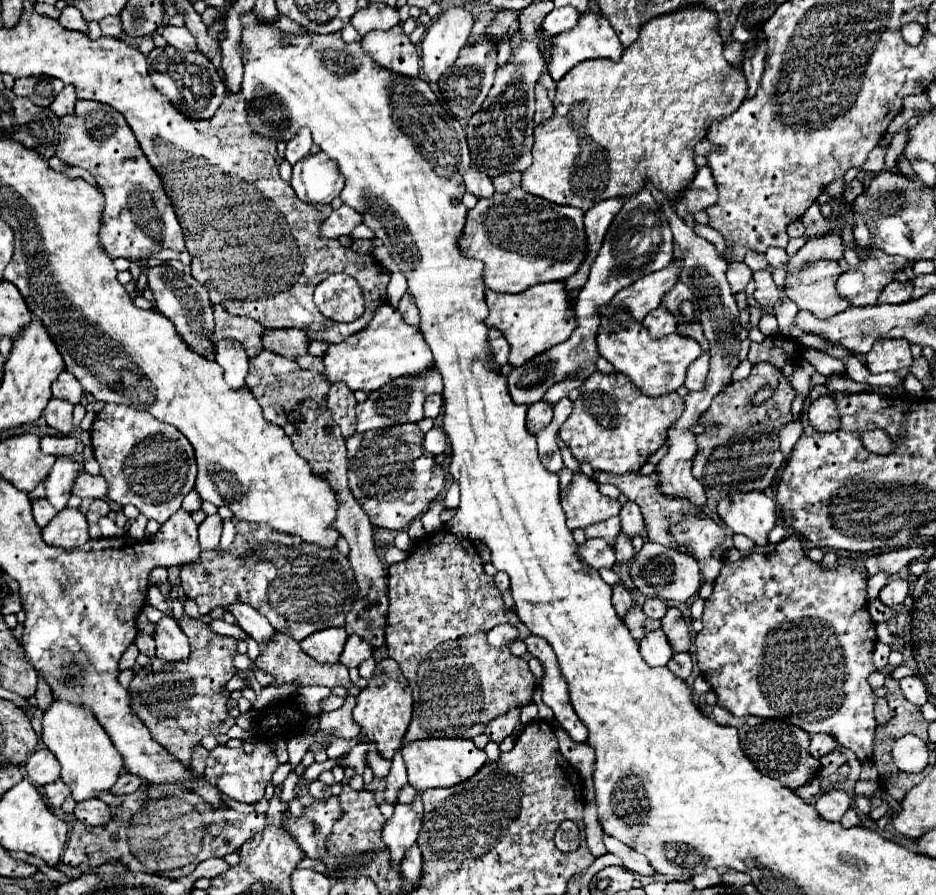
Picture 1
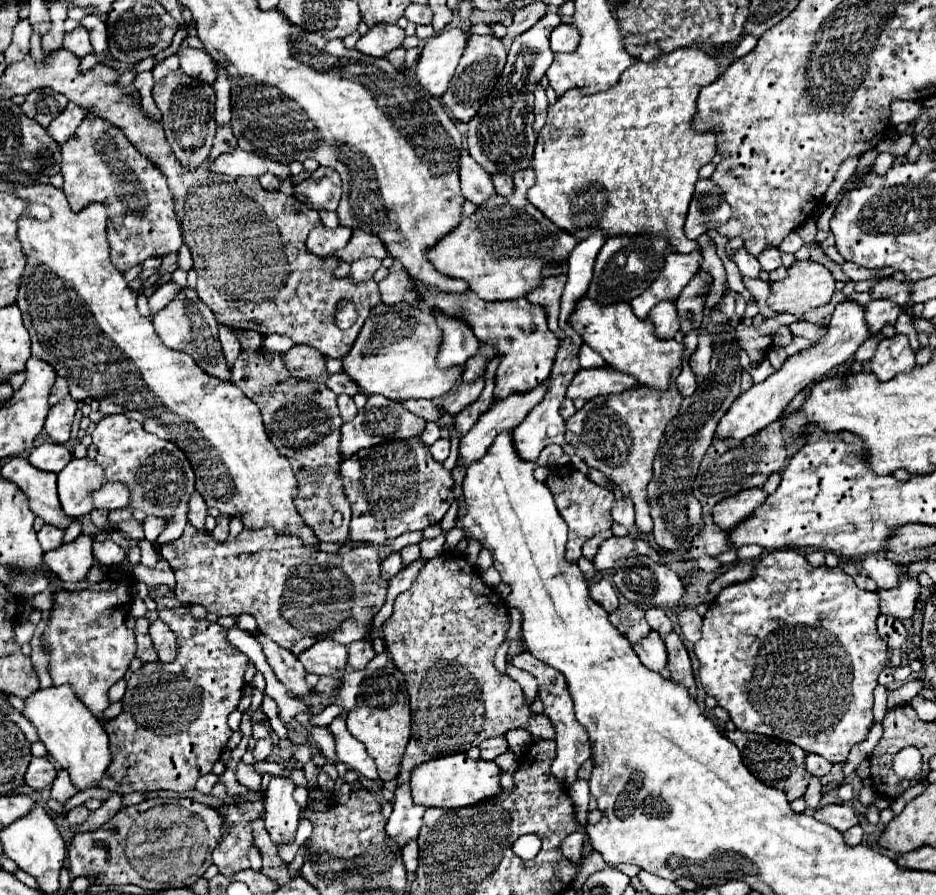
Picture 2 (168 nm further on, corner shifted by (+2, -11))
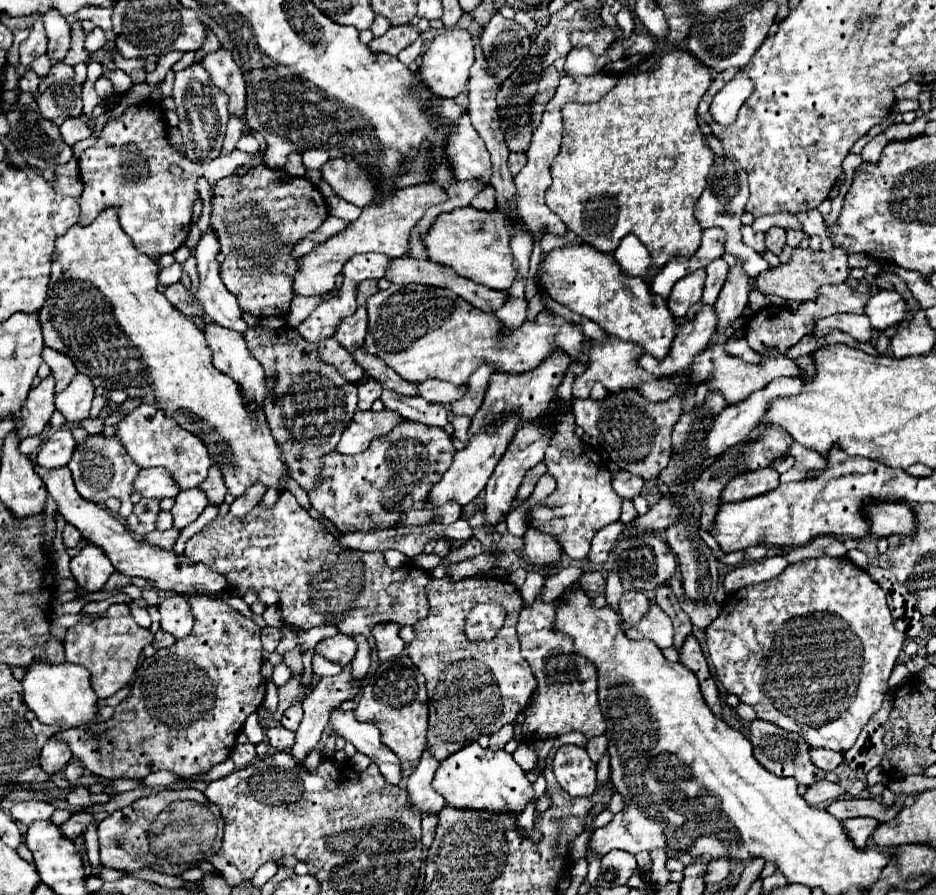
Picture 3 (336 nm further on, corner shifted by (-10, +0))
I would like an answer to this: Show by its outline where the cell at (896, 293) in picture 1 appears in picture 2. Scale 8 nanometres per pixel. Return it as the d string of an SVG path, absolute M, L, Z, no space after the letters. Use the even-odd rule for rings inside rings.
M886 299L870 301L866 305L866 323L870 323L870 333L876 335L882 331L882 327L894 325L900 313L902 313L902 307L892 301L886 301Z

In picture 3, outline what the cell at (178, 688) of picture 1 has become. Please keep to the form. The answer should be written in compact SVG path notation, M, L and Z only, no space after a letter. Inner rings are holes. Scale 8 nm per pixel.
M192 594L192 596L188 596L188 604L190 604L192 614L194 614L194 628L192 628L190 636L188 636L186 640L182 640L182 642L176 642L172 648L158 650L152 658L144 658L144 660L142 660L142 664L140 664L138 670L136 670L136 680L134 680L134 684L132 684L132 690L130 690L128 698L122 700L122 702L116 706L116 712L114 712L114 716L112 716L108 722L104 722L100 728L94 728L94 730L106 730L106 734L108 734L106 742L96 742L96 740L88 738L88 736L82 732L82 728L80 728L80 730L76 730L76 728L60 730L60 732L56 732L56 734L52 736L52 738L56 738L56 740L66 740L68 746L70 746L70 750L72 750L72 754L74 754L80 762L84 762L84 766L86 766L92 774L96 774L96 776L100 776L100 778L132 778L132 780L142 780L142 778L148 776L150 772L168 770L168 772L174 772L176 776L180 776L182 780L192 780L192 778L196 778L196 776L202 776L202 774L210 772L216 764L224 762L224 760L230 756L230 752L232 752L232 748L234 748L234 744L236 744L236 736L240 734L246 716L252 714L252 712L256 712L256 708L262 704L264 692L266 692L266 682L264 682L264 678L262 678L262 674L260 674L260 668L262 668L260 628L254 624L254 620L242 616L238 610L230 608L228 604L224 604L222 600L212 598L212 596Z

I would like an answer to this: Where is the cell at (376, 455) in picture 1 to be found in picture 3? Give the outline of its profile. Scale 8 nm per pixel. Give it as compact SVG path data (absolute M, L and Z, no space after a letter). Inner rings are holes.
M406 420L386 436L372 440L362 454L342 456L340 452L330 452L322 466L322 486L310 492L310 504L340 532L374 534L378 530L396 528L404 514L416 508L428 508L436 514L434 520L438 524L448 526L460 518L462 506L454 500L434 506L428 496L446 468L450 468L454 452L454 442L442 428Z

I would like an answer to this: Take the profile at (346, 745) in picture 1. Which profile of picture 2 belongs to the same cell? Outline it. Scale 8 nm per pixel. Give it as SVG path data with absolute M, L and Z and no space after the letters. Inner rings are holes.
M388 665L362 679L356 705L348 713L346 727L358 741L364 743L368 755L378 767L382 781L394 781L400 773L400 761L411 737L411 715L404 675L396 667Z

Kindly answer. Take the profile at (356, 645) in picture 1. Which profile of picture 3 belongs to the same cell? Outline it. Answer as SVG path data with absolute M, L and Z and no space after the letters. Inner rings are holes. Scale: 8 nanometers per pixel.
M386 622L386 624L376 624L372 628L372 638L376 642L376 650L378 650L378 658L384 662L392 656L398 656L404 648L404 640L398 636L400 624L394 622Z

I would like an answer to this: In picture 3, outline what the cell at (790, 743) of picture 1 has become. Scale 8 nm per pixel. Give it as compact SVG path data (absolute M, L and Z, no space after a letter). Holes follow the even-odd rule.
M754 720L750 722L750 732L748 738L754 746L754 756L756 760L770 772L778 774L778 776L792 776L798 780L798 784L810 786L818 780L824 778L826 772L822 772L820 768L816 768L810 760L810 746L806 744L806 740L802 740L802 736L798 732L786 732L780 726L772 724L772 722L764 722L764 720Z

